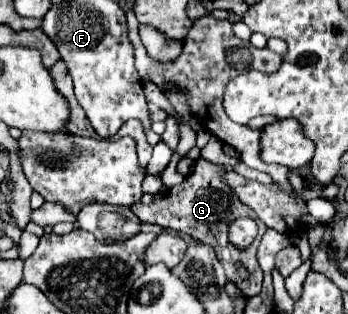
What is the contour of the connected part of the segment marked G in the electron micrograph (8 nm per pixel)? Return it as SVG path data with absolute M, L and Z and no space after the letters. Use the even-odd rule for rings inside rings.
M200 157L194 165L194 171L190 175L184 177L184 181L172 189L168 189L168 193L164 193L160 199L156 199L154 205L146 207L142 203L134 203L130 209L134 215L138 215L138 219L142 219L142 223L150 223L150 225L160 225L164 229L172 229L172 231L178 231L178 233L186 233L190 235L192 239L200 241L200 243L206 243L206 245L212 245L222 267L226 269L226 277L246 295L246 297L254 297L260 293L262 289L262 269L256 261L256 249L258 249L258 237L264 235L266 231L266 225L254 217L254 211L250 211L250 207L246 207L238 195L234 195L232 187L226 183L224 179L226 175L226 167L224 165L218 165L218 163L212 163L212 161L206 161L204 157ZM230 217L236 219L236 217L252 217L258 227L260 227L260 235L250 243L250 247L246 249L238 249L234 245L230 245L228 241L228 225L230 225ZM242 261L246 265L246 269L250 271L250 279L248 281L242 281L238 275L236 275L236 269L234 265Z

